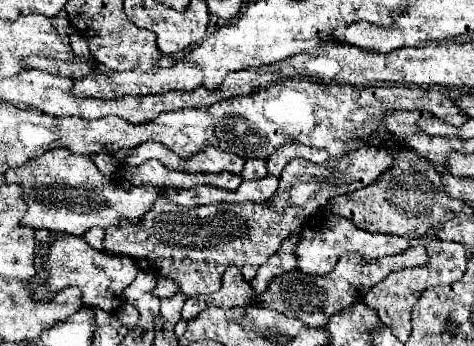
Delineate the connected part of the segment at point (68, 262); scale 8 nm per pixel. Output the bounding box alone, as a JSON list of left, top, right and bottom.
[32,233,138,311]

